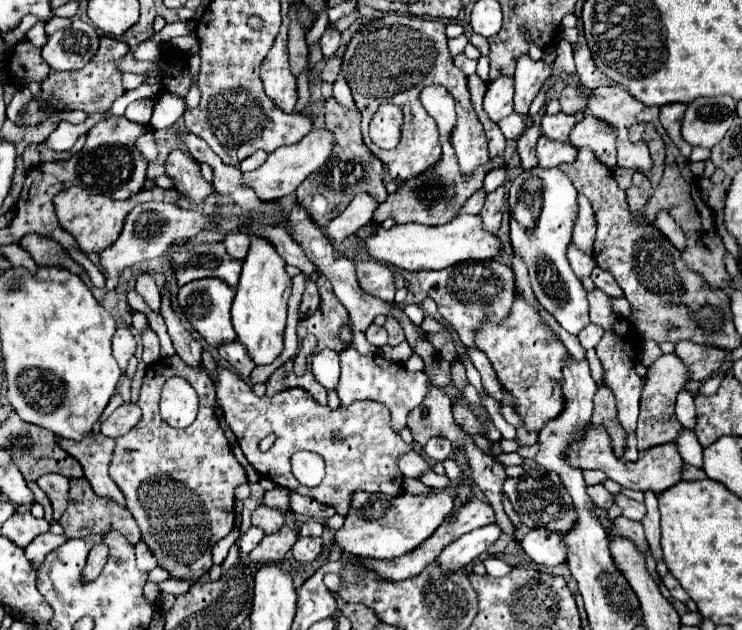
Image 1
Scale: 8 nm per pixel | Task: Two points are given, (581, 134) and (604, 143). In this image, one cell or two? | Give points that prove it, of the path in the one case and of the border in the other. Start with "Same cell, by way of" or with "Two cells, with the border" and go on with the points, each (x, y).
Same cell, by way of (592, 139)

